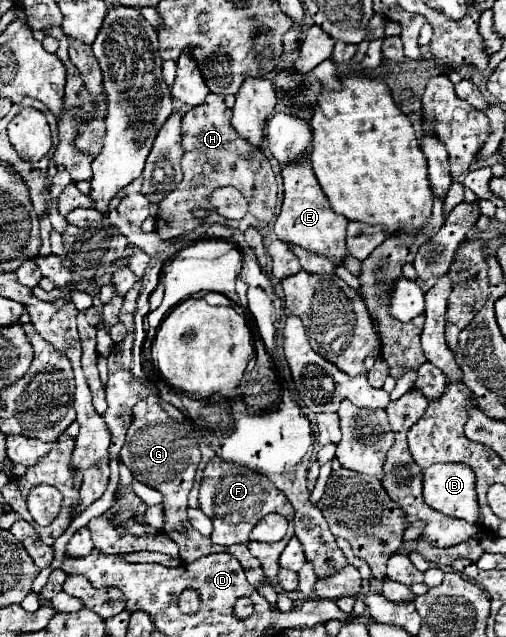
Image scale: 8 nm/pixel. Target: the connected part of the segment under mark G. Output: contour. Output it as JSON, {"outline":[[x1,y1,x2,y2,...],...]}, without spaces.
{"outline":[[149,395,147,397,147,405,149,411,143,419,133,419,127,437,125,437,125,445,121,449,121,461,131,469,133,477,153,489,157,489,159,493,163,493,163,533,175,541,179,545,179,557,185,563,195,561,197,557,205,557,209,553,217,553,217,551,227,551,231,555,237,557,237,561,243,565,247,581,257,587,259,583,267,581,259,559,251,555,251,551,245,545,233,545,233,547,221,547,211,543,209,537,201,535,199,531,193,529,193,525,187,519,187,495,191,491,193,479,195,479,195,469,201,461,201,453,197,447,197,439,193,435,193,425,191,421,177,413,175,415,163,405,163,399,159,395]]}

